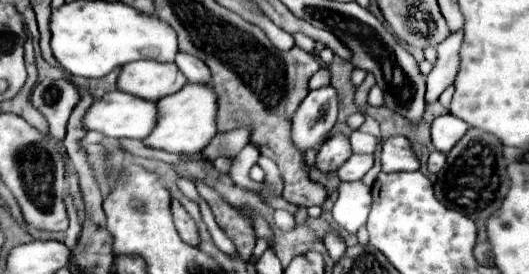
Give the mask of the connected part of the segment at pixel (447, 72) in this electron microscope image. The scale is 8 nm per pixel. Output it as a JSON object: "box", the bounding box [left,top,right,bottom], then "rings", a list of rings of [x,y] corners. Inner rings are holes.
{"box":[426,29,464,103],"rings":[[[464,29],[462,31],[456,31],[452,33],[444,43],[440,43],[436,47],[438,51],[438,61],[432,69],[432,73],[426,77],[426,101],[432,103],[440,97],[440,93],[450,85],[454,83],[454,77],[456,77],[456,71],[460,69],[460,45],[462,45],[462,39],[464,39]]]}

